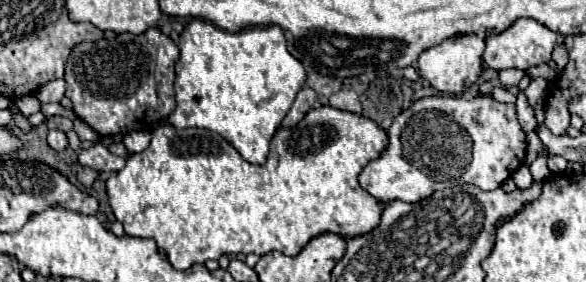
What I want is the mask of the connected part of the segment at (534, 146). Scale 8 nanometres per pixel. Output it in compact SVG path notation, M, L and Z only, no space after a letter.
M531 131L527 135L527 157L525 157L525 161L527 163L533 163L539 155L549 155L549 149L541 143L541 139L537 137L537 133Z

